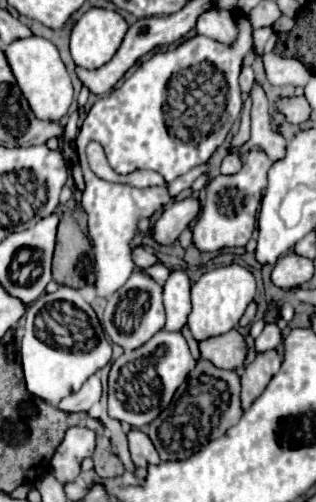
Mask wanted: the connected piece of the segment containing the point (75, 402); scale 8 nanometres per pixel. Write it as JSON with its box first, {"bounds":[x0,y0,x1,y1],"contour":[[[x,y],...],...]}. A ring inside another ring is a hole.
{"bounds":[56,374,102,412],"contour":[[[94,374],[86,380],[86,384],[78,392],[62,398],[56,406],[64,412],[86,412],[92,404],[100,400],[100,396],[102,396],[102,384],[100,378]]]}

